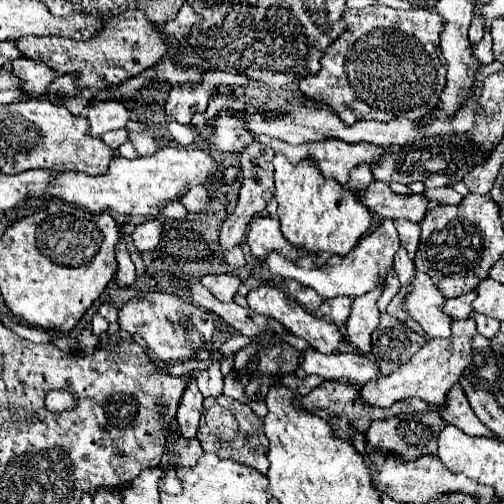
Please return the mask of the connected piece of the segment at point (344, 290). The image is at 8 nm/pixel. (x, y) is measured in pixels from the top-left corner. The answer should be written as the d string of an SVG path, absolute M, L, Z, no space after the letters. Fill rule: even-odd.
M385 219L371 235L365 235L359 245L349 253L349 255L331 255L331 259L325 263L325 267L319 267L315 263L315 255L307 253L299 259L283 259L279 253L271 251L267 259L261 259L259 265L273 275L281 275L285 279L295 279L305 287L315 289L323 299L331 299L337 295L347 295L347 297L357 297L363 295L375 287L379 287L379 279L385 279L387 271L393 265L393 255L399 249L399 233L393 225L391 219Z

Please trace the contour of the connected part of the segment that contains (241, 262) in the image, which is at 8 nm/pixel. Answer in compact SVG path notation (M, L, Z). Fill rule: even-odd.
M233 247L231 251L227 251L227 253L225 253L225 263L231 265L231 267L237 267L237 269L245 267L247 261L245 261L245 257L243 257L241 247Z

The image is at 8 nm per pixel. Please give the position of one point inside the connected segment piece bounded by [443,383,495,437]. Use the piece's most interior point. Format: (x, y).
(459, 413)

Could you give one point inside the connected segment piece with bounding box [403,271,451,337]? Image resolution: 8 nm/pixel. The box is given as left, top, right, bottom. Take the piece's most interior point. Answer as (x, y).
(423, 304)

